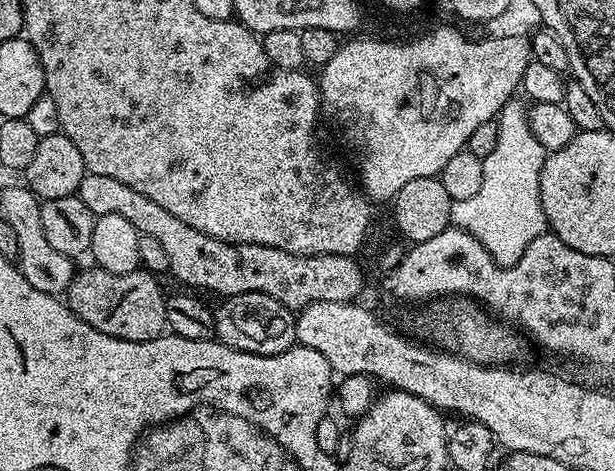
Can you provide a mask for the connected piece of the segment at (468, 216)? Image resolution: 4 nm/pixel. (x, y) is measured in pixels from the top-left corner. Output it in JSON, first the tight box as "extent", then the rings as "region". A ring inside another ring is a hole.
{"extent":[451,101,546,267],"region":[[[509,101],[500,110],[498,145],[494,145],[494,153],[490,153],[490,157],[483,159],[482,185],[478,193],[474,193],[474,197],[466,197],[466,201],[455,201],[452,205],[451,226],[471,233],[500,267],[509,267],[518,262],[522,253],[526,253],[526,245],[530,245],[534,237],[545,234],[546,231],[544,210],[540,204],[540,174],[546,152],[538,137],[534,137],[534,133],[528,128],[525,104],[516,102]]]}

